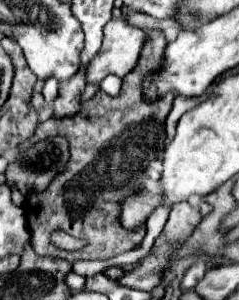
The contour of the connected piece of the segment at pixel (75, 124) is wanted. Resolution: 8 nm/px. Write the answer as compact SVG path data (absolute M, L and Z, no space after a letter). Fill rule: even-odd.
M147 31L141 57L137 61L137 67L125 75L123 79L123 91L119 97L109 97L103 91L97 91L95 97L83 103L79 115L73 117L51 117L45 123L37 125L35 135L31 141L21 143L19 149L27 149L33 143L61 135L69 141L71 161L69 169L65 169L43 193L27 195L23 207L29 211L29 227L33 227L33 241L31 247L41 257L59 257L69 263L81 261L81 259L111 259L123 251L133 249L141 243L145 231L121 231L119 225L119 211L121 211L121 199L133 191L141 189L141 175L149 161L157 159L161 153L161 147L167 143L165 135L165 117L171 109L173 93L165 95L163 99L147 105L141 99L141 79L145 73L151 73L159 67L163 49L165 49L165 37L163 31ZM103 175L131 175L127 183L107 183ZM55 231L65 231L73 237L85 239L87 245L77 251L65 251L51 243L51 235Z

